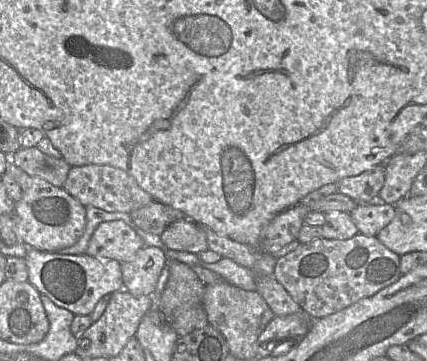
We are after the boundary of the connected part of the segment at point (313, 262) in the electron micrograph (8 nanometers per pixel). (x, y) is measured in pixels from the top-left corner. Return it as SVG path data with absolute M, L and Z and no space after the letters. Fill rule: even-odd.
M358 232L347 240L321 237L309 243L299 244L277 257L273 276L307 315L317 320L336 313L362 298L373 296L381 289L395 283L402 274L398 254L384 246L376 236L365 236Z

